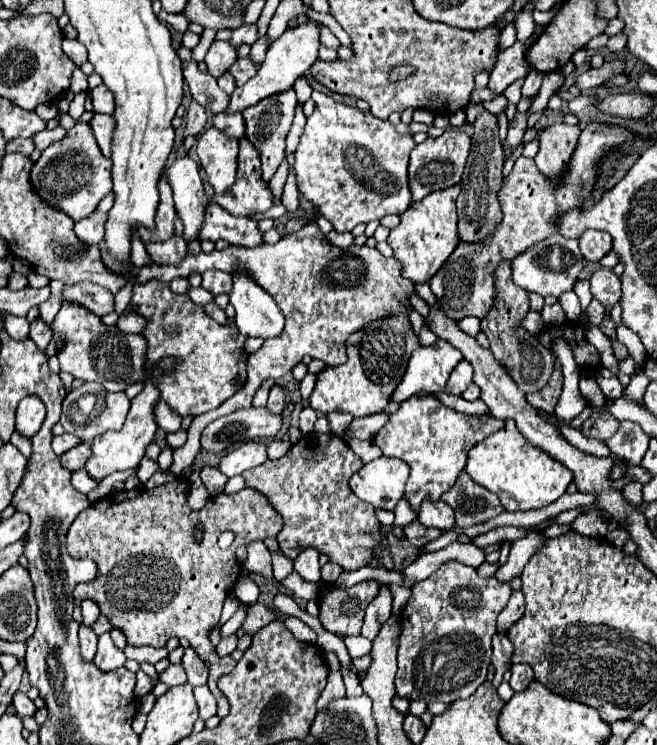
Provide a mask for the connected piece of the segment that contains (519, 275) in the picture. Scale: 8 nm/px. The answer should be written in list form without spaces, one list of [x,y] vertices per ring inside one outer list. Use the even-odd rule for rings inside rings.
[[[551,234],[549,238],[537,242],[535,246],[527,248],[511,262],[511,278],[515,286],[523,288],[525,292],[535,292],[541,296],[561,296],[563,292],[571,290],[575,280],[579,278],[585,266],[585,258],[579,252],[577,240],[565,240],[561,234]]]

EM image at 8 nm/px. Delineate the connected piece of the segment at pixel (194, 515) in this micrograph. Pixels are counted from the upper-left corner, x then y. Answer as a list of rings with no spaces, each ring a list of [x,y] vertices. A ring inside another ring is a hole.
[[[177,478],[177,480],[173,480],[173,482],[165,482],[163,486],[153,488],[153,490],[147,490],[147,488],[121,490],[121,492],[113,490],[111,494],[107,494],[107,496],[101,498],[101,500],[97,500],[95,504],[91,504],[87,510],[83,510],[83,512],[75,518],[75,522],[71,524],[71,528],[69,528],[69,532],[67,532],[67,550],[69,550],[69,554],[71,554],[73,558],[91,558],[91,560],[97,562],[97,568],[99,568],[99,570],[97,570],[97,578],[95,578],[93,582],[75,586],[75,590],[73,590],[75,600],[85,600],[85,598],[89,598],[89,600],[97,602],[99,608],[101,608],[101,614],[105,614],[105,616],[109,616],[109,620],[113,620],[113,626],[119,628],[119,630],[125,634],[127,644],[131,644],[131,646],[163,648],[169,638],[187,638],[190,646],[193,646],[193,642],[197,642],[197,640],[195,640],[197,636],[205,636],[205,634],[197,634],[197,624],[203,624],[203,622],[207,622],[205,628],[207,628],[207,634],[209,634],[209,630],[219,622],[221,608],[223,608],[225,598],[229,596],[231,586],[233,586],[233,584],[237,582],[237,578],[239,578],[239,562],[237,562],[235,550],[238,546],[247,546],[251,540],[265,540],[265,538],[269,538],[269,536],[277,536],[279,530],[281,530],[281,516],[277,516],[277,512],[273,512],[269,500],[267,500],[265,496],[261,496],[257,490],[243,488],[243,490],[237,492],[237,494],[219,494],[219,496],[213,496],[213,498],[209,498],[207,506],[203,506],[199,512],[193,512],[193,510],[187,508],[187,492],[189,492],[189,480],[187,480],[187,478]],[[195,524],[203,524],[203,528],[205,528],[205,532],[203,532],[203,542],[201,542],[201,544],[197,544],[197,542],[193,540],[193,528],[195,528]],[[223,530],[231,530],[235,535],[232,545],[227,548],[227,550],[219,550],[219,546],[217,546],[217,536],[219,536]]]

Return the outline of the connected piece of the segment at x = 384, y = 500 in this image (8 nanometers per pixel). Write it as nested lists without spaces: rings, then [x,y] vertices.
[[[381,456],[369,464],[363,464],[363,468],[349,478],[349,486],[371,506],[393,510],[403,496],[407,476],[409,466],[403,460]]]

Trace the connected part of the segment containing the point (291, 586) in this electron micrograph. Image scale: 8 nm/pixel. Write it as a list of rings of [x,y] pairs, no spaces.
[[[291,572],[291,576],[287,576],[281,582],[291,594],[303,598],[303,600],[315,600],[317,598],[317,584],[311,584],[307,580],[303,580],[297,572]]]

